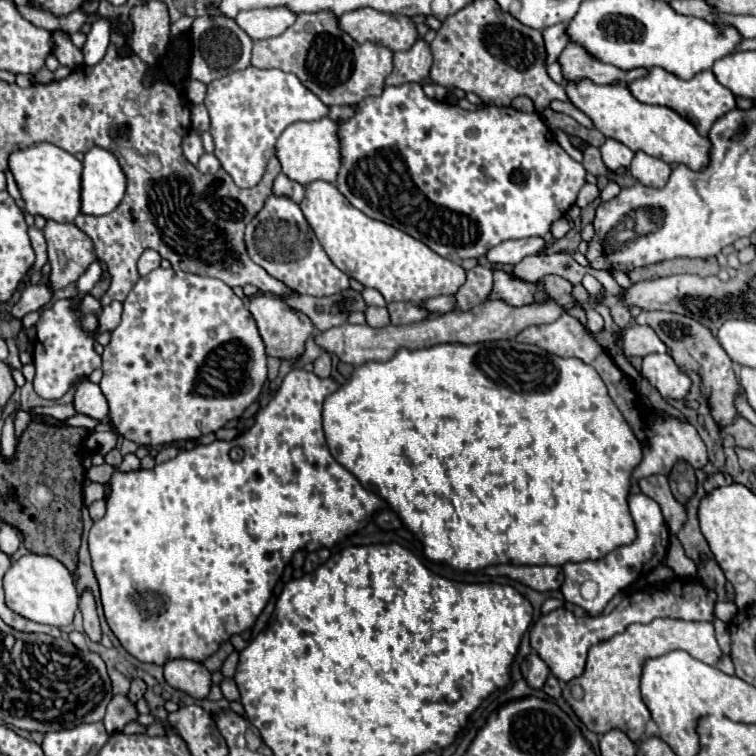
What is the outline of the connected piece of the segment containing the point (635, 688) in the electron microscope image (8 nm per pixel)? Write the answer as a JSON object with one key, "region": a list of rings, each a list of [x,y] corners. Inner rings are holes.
{"region":[[[654,619],[646,625],[630,625],[624,633],[594,645],[588,653],[586,669],[580,677],[564,687],[564,699],[574,709],[578,719],[594,733],[604,735],[612,729],[624,731],[634,743],[640,741],[642,729],[650,721],[650,711],[640,695],[640,677],[648,659],[682,649],[706,665],[716,665],[722,657],[714,637],[714,625],[706,621],[680,621],[680,619]],[[580,687],[582,697],[574,697],[572,689]]]}

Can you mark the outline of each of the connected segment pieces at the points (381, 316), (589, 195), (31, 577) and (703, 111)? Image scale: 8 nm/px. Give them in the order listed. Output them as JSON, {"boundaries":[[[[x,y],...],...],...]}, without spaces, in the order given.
{"boundaries":[[[[369,306],[365,315],[369,315],[369,325],[373,328],[381,328],[390,324],[390,316],[385,307]]],[[[586,183],[582,189],[580,189],[580,193],[578,193],[578,199],[576,199],[576,205],[580,207],[580,209],[584,209],[590,201],[594,201],[596,197],[598,197],[598,187],[596,185],[590,185],[590,183]]],[[[28,553],[20,557],[16,563],[12,563],[8,573],[4,575],[4,591],[6,591],[8,607],[36,623],[64,627],[72,623],[74,613],[78,611],[80,597],[78,597],[72,573],[66,569],[62,561],[50,555]]],[[[652,67],[648,71],[648,77],[630,81],[628,89],[630,89],[630,93],[640,103],[646,103],[646,105],[664,105],[664,107],[676,109],[676,113],[680,113],[684,119],[688,119],[692,125],[696,125],[702,135],[708,135],[710,127],[724,113],[728,113],[728,111],[732,111],[736,107],[732,91],[728,91],[724,85],[720,85],[716,81],[716,77],[714,77],[712,71],[704,71],[704,73],[698,73],[696,77],[688,79],[688,81],[682,81],[676,75],[664,71],[662,67]]]]}

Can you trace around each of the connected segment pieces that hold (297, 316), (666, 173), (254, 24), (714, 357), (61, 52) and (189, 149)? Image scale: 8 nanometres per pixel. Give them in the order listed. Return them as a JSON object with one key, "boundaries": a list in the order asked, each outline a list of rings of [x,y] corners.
{"boundaries":[[[[262,293],[248,299],[248,309],[256,319],[258,333],[264,341],[268,357],[276,357],[280,361],[298,361],[304,355],[306,341],[314,333],[314,325],[312,321],[308,321],[308,317],[304,317],[304,313],[300,313],[298,309],[292,309],[290,305],[284,305],[284,301],[276,297],[268,297]]],[[[638,151],[632,165],[630,165],[630,173],[642,185],[664,187],[670,177],[670,165],[658,157],[650,157],[644,151]]],[[[286,7],[274,9],[252,9],[242,11],[236,15],[236,23],[244,29],[254,41],[270,39],[284,33],[296,21],[296,13],[288,11]]],[[[642,311],[636,317],[636,323],[650,325],[652,329],[656,329],[658,337],[668,345],[670,355],[674,357],[674,361],[680,365],[682,371],[686,371],[686,373],[696,371],[700,375],[702,395],[706,397],[712,419],[718,423],[718,427],[732,425],[732,421],[736,421],[736,417],[738,417],[738,409],[736,409],[734,401],[736,401],[736,395],[742,393],[742,387],[740,387],[738,375],[734,373],[732,359],[722,349],[722,345],[712,335],[712,331],[708,327],[700,325],[696,319],[690,319],[690,317],[678,315],[678,313],[666,313],[666,311]]],[[[56,29],[56,49],[52,49],[52,55],[60,61],[60,65],[66,65],[70,69],[78,69],[82,65],[82,51],[72,43],[70,35]]],[[[190,131],[190,133],[184,137],[184,141],[182,141],[182,151],[184,151],[184,157],[186,157],[192,165],[198,163],[198,159],[200,159],[202,153],[204,153],[204,147],[202,147],[202,139],[200,139],[200,135],[198,135],[196,131]]]]}

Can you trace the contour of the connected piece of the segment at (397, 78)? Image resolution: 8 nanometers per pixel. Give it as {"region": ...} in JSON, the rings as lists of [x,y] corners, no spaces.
{"region":[[[416,41],[412,49],[394,53],[394,69],[386,77],[386,85],[424,83],[432,67],[432,53],[428,43]]]}

